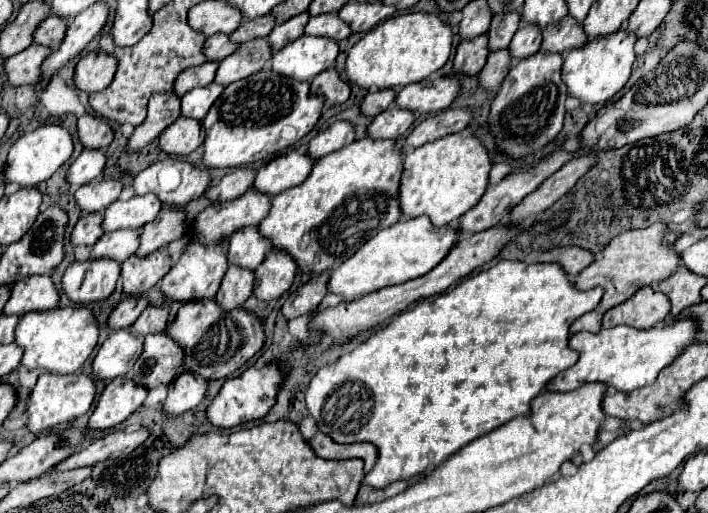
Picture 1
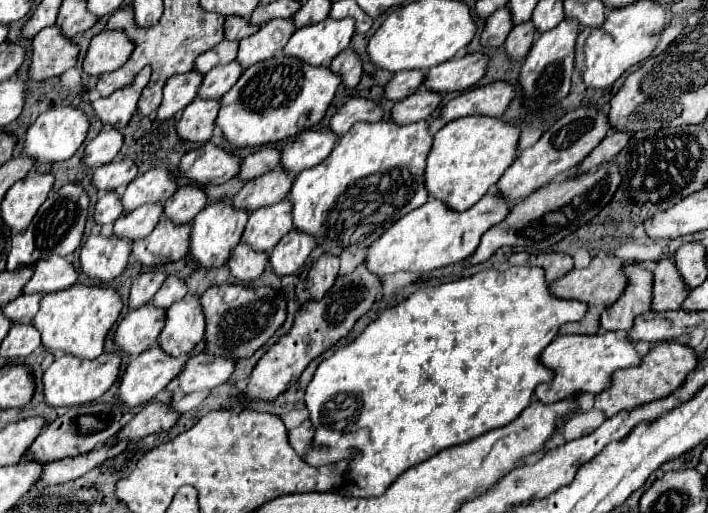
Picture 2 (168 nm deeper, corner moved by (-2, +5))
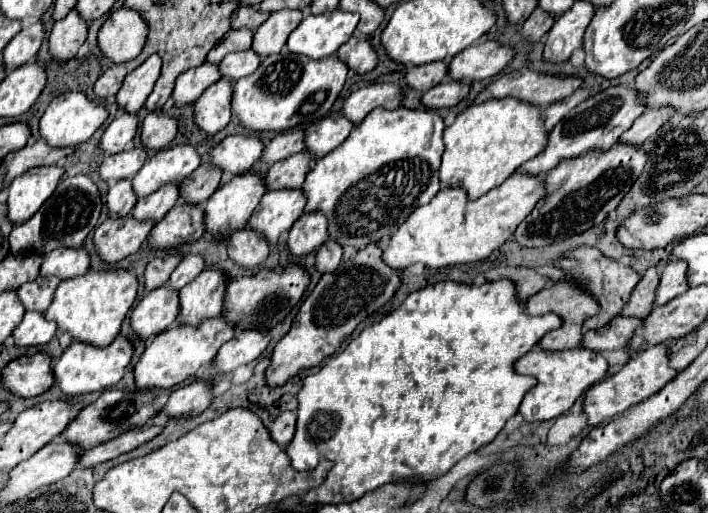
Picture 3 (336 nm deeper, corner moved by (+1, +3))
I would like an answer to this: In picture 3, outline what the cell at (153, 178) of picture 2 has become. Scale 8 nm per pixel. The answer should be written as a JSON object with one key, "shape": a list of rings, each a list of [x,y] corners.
{"shape":[[[176,145],[166,151],[158,151],[132,179],[136,197],[146,197],[158,191],[162,185],[184,181],[200,165],[198,153],[190,145]]]}

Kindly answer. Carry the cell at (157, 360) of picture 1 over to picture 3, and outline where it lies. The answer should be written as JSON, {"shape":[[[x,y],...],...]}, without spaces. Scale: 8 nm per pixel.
{"shape":[[[204,269],[192,283],[180,289],[178,325],[200,325],[222,311],[226,277],[220,269]]]}

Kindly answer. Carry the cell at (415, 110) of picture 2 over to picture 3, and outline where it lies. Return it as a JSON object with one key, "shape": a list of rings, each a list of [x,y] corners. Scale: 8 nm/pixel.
{"shape":[[[442,81],[440,85],[428,89],[422,95],[422,105],[426,109],[444,109],[444,107],[454,107],[460,99],[468,95],[468,85],[458,83],[458,81]]]}

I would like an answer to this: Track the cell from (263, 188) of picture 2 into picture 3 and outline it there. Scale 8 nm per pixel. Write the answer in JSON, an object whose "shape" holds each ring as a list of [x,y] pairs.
{"shape":[[[304,151],[298,155],[292,155],[284,161],[278,161],[268,169],[264,175],[264,187],[266,191],[278,191],[278,189],[300,189],[304,183],[304,177],[310,169],[310,161],[314,157],[308,157]]]}

